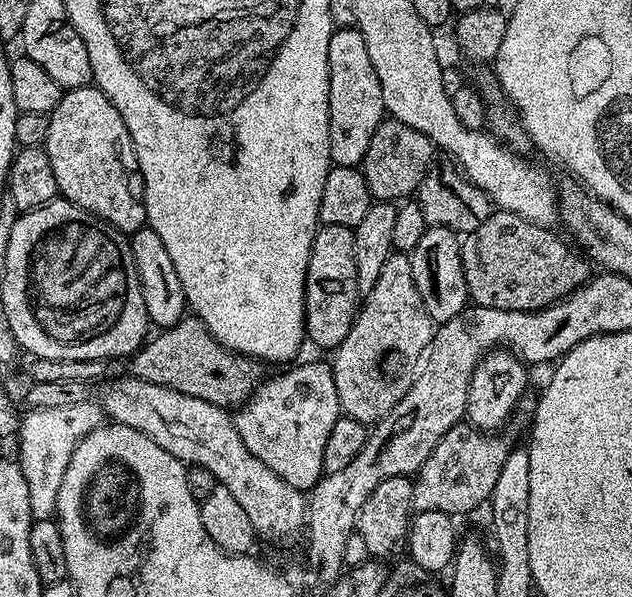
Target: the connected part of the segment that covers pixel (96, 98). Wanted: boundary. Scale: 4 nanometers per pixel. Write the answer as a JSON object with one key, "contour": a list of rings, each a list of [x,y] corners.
{"contour":[[[87,84],[62,92],[59,103],[48,116],[49,126],[43,148],[55,171],[58,194],[72,205],[94,213],[108,225],[114,225],[120,233],[132,235],[136,229],[146,228],[145,184],[137,162],[137,152],[133,150],[133,140],[127,131],[127,123],[123,123],[123,115],[119,115],[111,99],[107,99],[101,89]]]}

